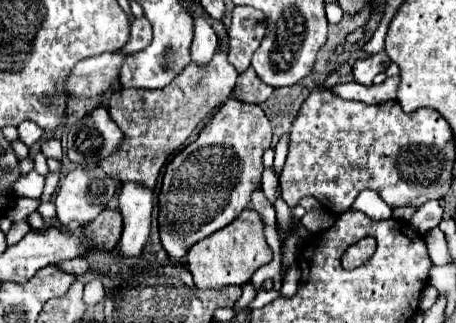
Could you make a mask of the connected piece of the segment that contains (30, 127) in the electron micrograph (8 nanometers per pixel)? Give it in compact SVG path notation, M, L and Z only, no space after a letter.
M30 120L18 124L18 140L24 142L26 146L32 146L34 142L38 142L42 138L42 134L44 134L44 130Z

